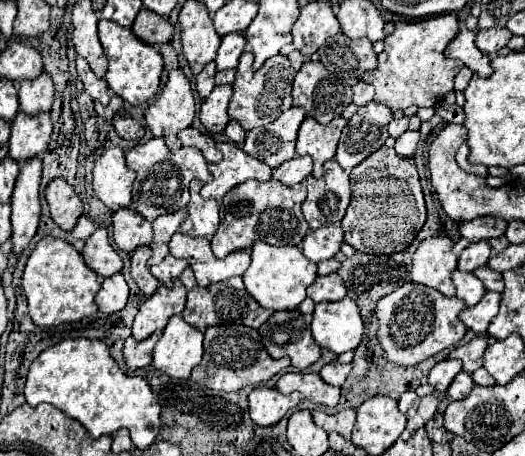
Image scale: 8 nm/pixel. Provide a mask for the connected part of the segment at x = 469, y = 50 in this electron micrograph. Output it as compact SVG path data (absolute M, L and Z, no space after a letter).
M461 27L459 33L455 35L455 39L447 45L445 55L453 57L453 59L461 59L471 71L479 73L481 77L489 77L491 75L491 65L489 65L489 57L483 55L477 45L475 45L475 35L477 31L471 31L467 27Z

